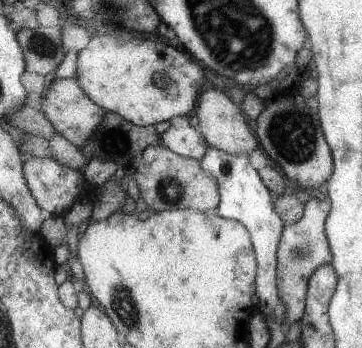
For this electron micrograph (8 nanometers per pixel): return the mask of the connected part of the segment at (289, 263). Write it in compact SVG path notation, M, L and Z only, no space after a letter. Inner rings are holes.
M310 198L303 205L300 219L296 223L284 226L279 237L279 247L276 250L278 266L276 266L275 275L279 298L285 307L282 323L284 331L289 325L303 317L306 282L312 272L323 264L331 263L332 255L326 234L327 212L323 211L318 203L320 203L319 199Z

